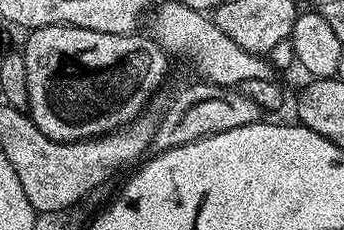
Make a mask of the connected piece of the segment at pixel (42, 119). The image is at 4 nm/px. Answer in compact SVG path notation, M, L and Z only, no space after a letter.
M52 25L35 27L27 35L30 36L26 39L22 56L28 73L28 114L40 133L52 137L57 143L95 139L97 135L106 135L131 123L143 114L145 107L142 106L153 97L154 90L161 85L166 75L166 52L153 38L145 34L142 36L142 33L121 35L100 33L96 29Z

